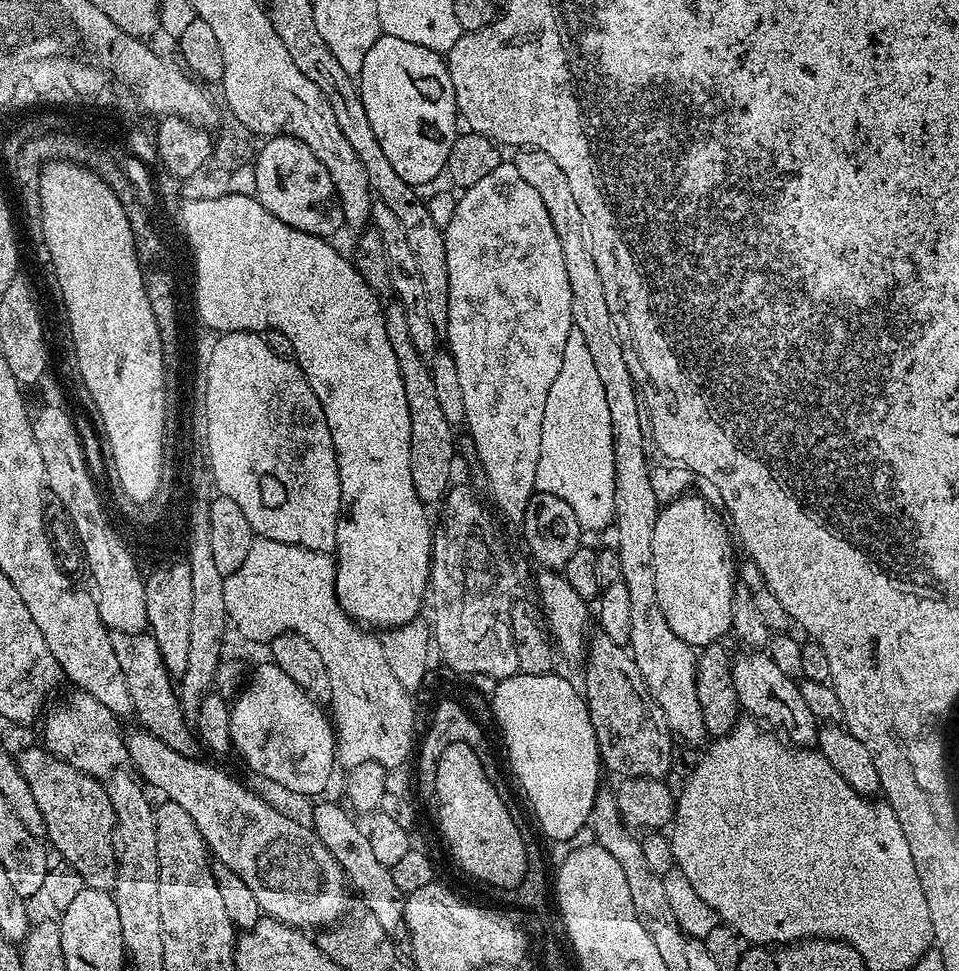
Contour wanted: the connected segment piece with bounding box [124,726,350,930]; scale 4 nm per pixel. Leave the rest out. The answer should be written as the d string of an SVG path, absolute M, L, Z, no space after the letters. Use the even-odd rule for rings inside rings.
M136 726L132 733L124 736L124 745L135 775L149 789L157 788L169 800L178 802L186 814L198 826L209 853L219 863L226 865L258 898L260 911L265 917L281 920L292 928L301 930L323 930L335 925L348 908L350 885L345 879L342 866L335 861L334 855L322 844L318 834L307 823L299 824L292 816L279 812L272 804L267 804L256 792L247 792L234 777L212 764L203 764L200 758L182 756L166 742L143 726Z

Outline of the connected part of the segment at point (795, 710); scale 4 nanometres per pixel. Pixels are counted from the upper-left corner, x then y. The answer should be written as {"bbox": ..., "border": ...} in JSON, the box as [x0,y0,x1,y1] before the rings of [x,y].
{"bbox":[732,650,820,747],"border":[[[754,650],[744,654],[746,655],[735,657],[732,663],[732,681],[741,709],[753,719],[764,723],[769,729],[782,735],[795,747],[811,747],[817,741],[820,726],[802,699],[799,683],[784,674],[766,652]]]}

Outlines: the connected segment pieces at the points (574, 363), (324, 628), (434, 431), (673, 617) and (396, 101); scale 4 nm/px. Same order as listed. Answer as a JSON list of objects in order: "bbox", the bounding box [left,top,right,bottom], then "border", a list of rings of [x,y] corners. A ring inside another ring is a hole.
[{"bbox":[536,327,618,533],"border":[[[572,327],[566,338],[558,378],[554,378],[550,394],[546,394],[536,491],[562,498],[562,502],[574,510],[574,518],[585,533],[603,533],[614,520],[614,492],[604,492],[604,484],[608,484],[608,488],[618,487],[614,482],[614,442],[611,435],[606,390],[602,390],[602,381],[598,378],[590,349],[582,338],[582,330]]]},{"bbox":[224,538,416,770],"border":[[[263,538],[253,539],[250,546],[250,554],[246,554],[246,560],[242,562],[242,566],[238,566],[238,570],[234,570],[229,576],[224,577],[224,601],[226,602],[226,610],[228,611],[228,619],[231,627],[237,628],[241,632],[245,641],[263,641],[271,642],[276,636],[284,633],[292,633],[300,635],[302,638],[310,642],[314,649],[318,650],[319,657],[322,658],[323,665],[330,676],[332,683],[332,695],[330,697],[330,719],[334,725],[336,733],[336,764],[341,769],[347,770],[358,766],[361,762],[378,762],[385,770],[393,770],[399,764],[404,764],[408,760],[408,755],[413,755],[414,744],[412,748],[412,727],[416,724],[416,716],[412,713],[413,697],[398,682],[398,678],[394,678],[394,674],[390,670],[390,666],[386,663],[386,654],[384,653],[384,645],[379,635],[373,634],[371,631],[365,630],[357,621],[348,616],[343,610],[336,597],[336,561],[329,553],[315,552],[309,548],[303,548],[297,544],[287,544],[286,542],[274,542]]]},{"bbox":[384,302,454,506],"border":[[[395,302],[389,304],[384,308],[386,338],[390,338],[390,350],[394,350],[394,358],[398,358],[398,370],[402,374],[402,387],[406,389],[406,402],[410,410],[410,478],[419,500],[426,506],[432,506],[432,503],[435,505],[443,499],[452,482],[454,428],[448,424],[438,406],[429,365],[414,350],[414,342],[410,342],[410,326],[406,326],[402,306]]]},{"bbox":[652,495,733,650],"border":[[[680,495],[663,505],[656,516],[652,569],[658,606],[670,630],[674,630],[674,634],[678,634],[682,642],[692,645],[693,649],[703,650],[710,644],[723,641],[723,636],[732,632],[733,541],[729,525],[722,519],[721,513],[716,513],[702,497],[690,495]]]},{"bbox":[358,34,458,186],"border":[[[381,34],[366,53],[358,87],[374,138],[378,138],[378,146],[390,158],[390,166],[394,166],[398,178],[421,186],[442,176],[451,144],[458,135],[456,91],[445,57],[426,50],[426,46],[414,46],[414,42]]]}]

